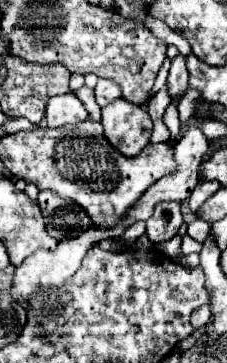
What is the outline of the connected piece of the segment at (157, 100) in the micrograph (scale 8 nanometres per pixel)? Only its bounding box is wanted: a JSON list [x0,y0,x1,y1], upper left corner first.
[148,88,170,120]

